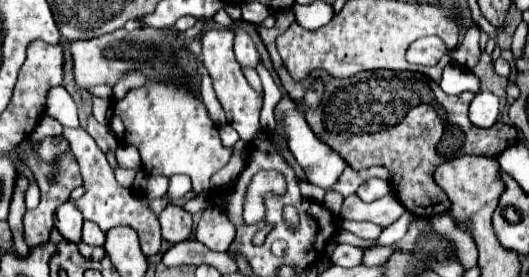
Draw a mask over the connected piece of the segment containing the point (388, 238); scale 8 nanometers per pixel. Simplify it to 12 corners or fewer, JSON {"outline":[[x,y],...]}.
{"outline":[[406,210],[383,229],[377,246],[402,239],[416,216]]}

